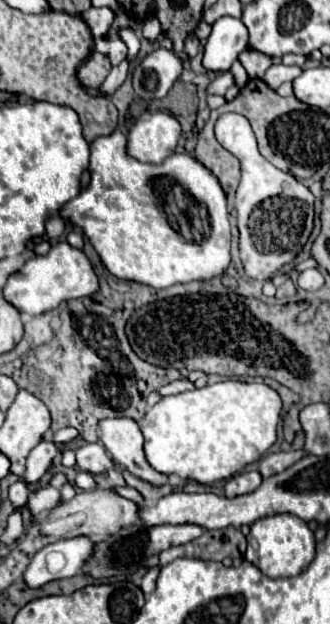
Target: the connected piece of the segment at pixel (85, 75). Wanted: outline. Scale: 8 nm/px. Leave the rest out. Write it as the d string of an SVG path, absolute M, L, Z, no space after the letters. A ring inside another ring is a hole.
M91 53L81 65L79 65L79 71L77 71L77 77L81 81L83 87L91 89L91 87L99 87L103 83L103 79L107 77L107 73L111 71L111 63L105 55L101 53Z

